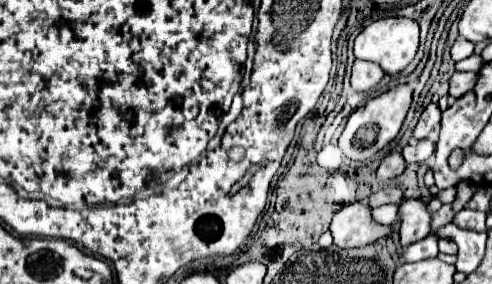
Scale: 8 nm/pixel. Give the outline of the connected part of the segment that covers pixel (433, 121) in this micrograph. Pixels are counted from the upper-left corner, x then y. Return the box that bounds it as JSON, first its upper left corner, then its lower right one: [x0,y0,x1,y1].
[413,103,441,139]

